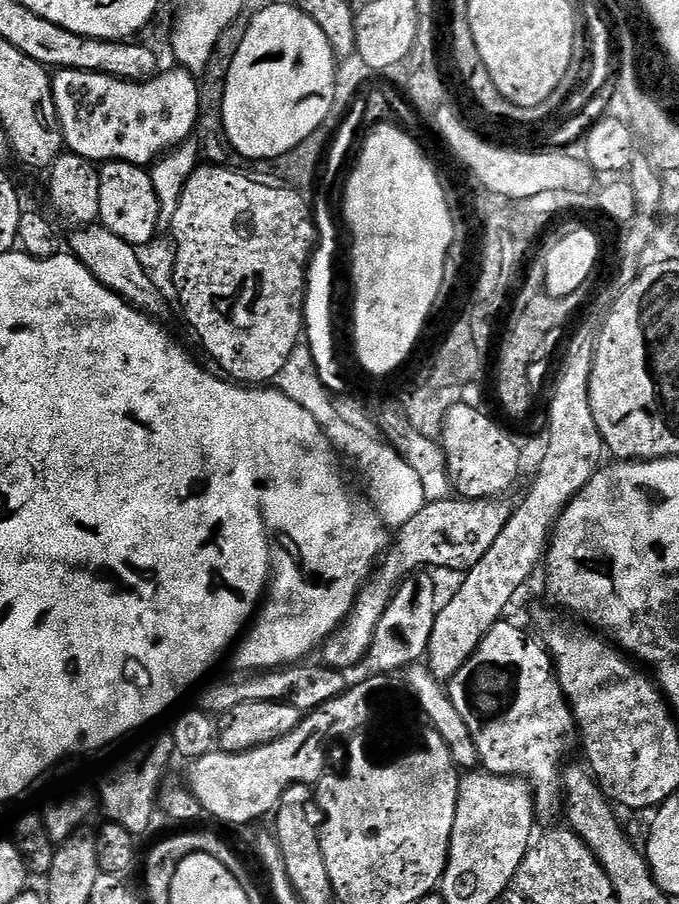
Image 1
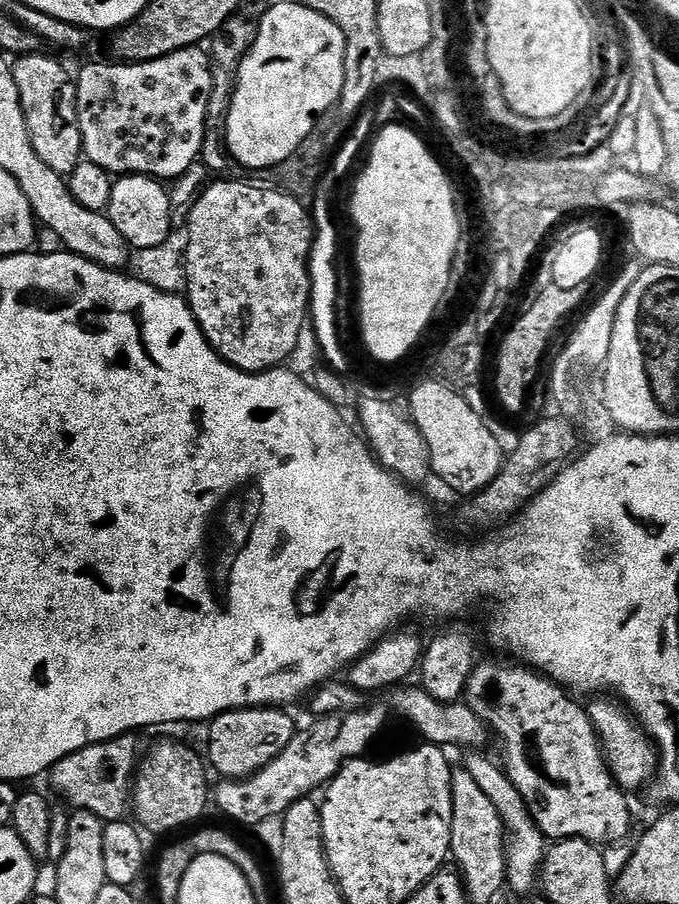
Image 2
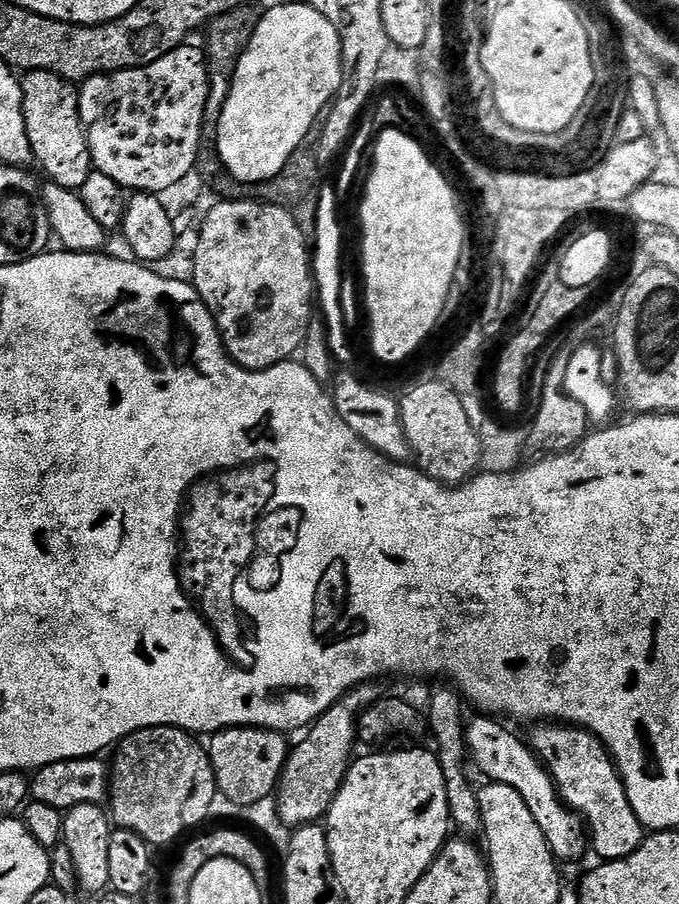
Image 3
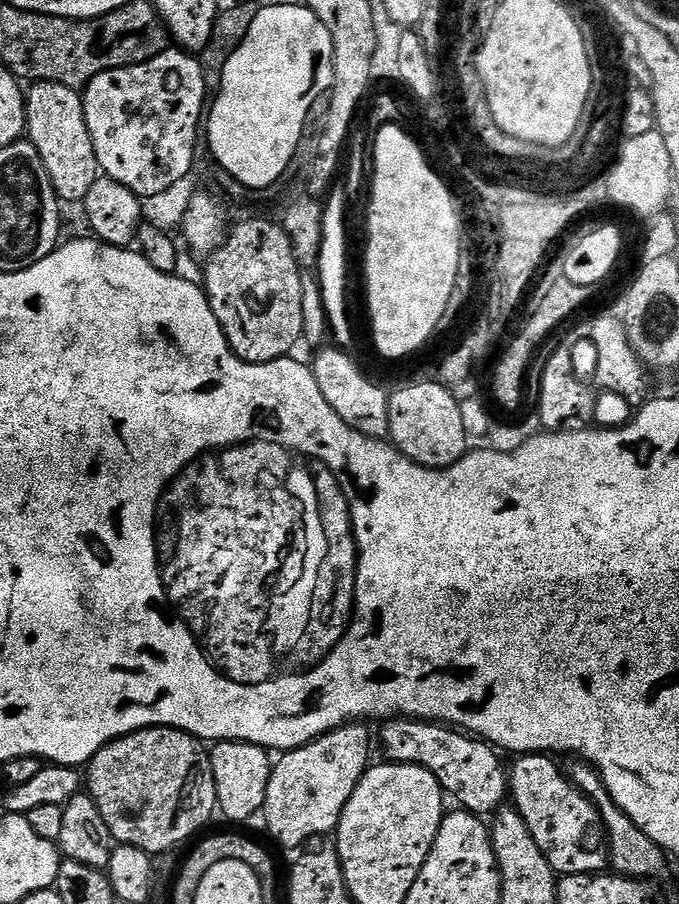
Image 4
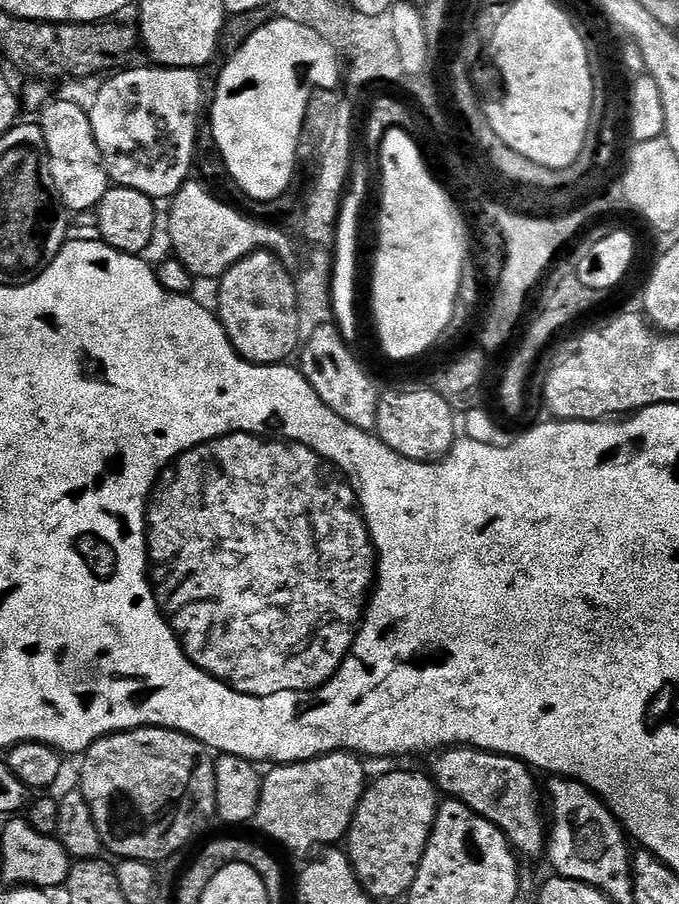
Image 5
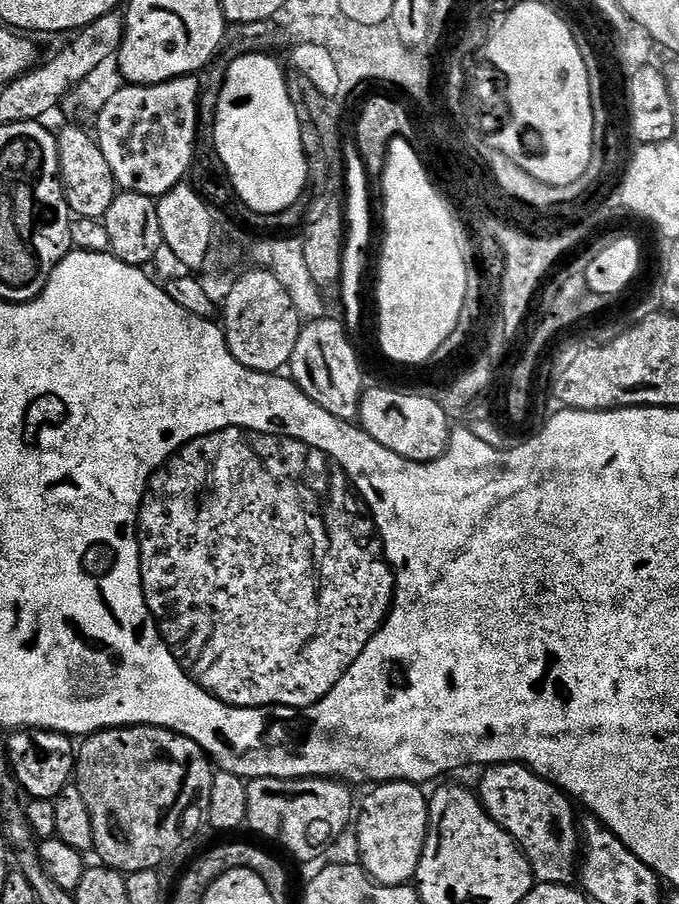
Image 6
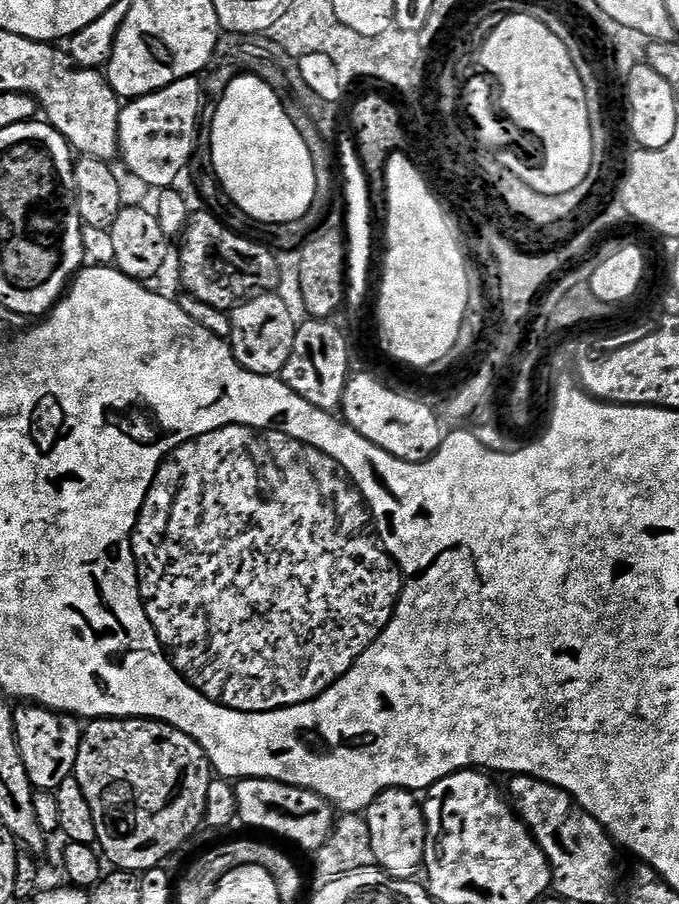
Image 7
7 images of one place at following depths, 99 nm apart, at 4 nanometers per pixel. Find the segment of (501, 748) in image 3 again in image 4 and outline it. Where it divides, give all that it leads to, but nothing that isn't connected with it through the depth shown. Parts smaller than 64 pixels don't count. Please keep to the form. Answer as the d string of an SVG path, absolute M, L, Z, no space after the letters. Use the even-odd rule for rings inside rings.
M529 752L513 760L516 761L510 764L508 772L511 803L525 820L553 871L560 876L605 871L609 867L606 833L594 802L572 785L565 769L559 768L551 755Z

